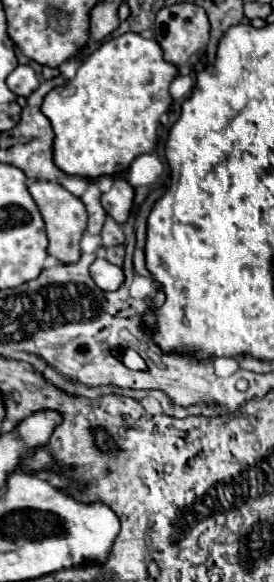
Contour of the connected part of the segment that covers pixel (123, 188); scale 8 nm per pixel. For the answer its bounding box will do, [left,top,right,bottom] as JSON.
[101,179,135,223]

